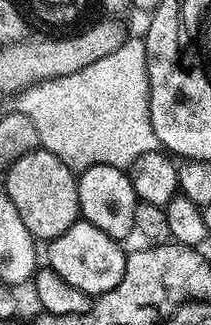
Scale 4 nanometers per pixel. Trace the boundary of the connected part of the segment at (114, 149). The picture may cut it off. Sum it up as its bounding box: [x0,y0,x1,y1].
[18,38,160,173]

